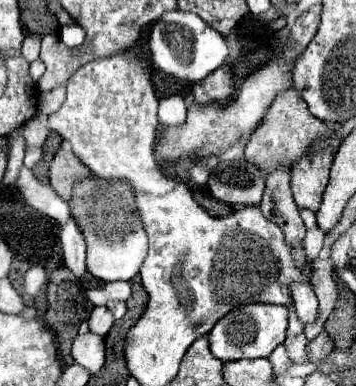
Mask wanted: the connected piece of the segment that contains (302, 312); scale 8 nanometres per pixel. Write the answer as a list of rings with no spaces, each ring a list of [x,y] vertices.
[[[293,281],[291,283],[291,293],[293,293],[293,307],[297,311],[297,317],[299,321],[305,325],[305,323],[315,323],[317,319],[317,295],[313,291],[311,285],[303,285],[303,283],[297,283]]]

